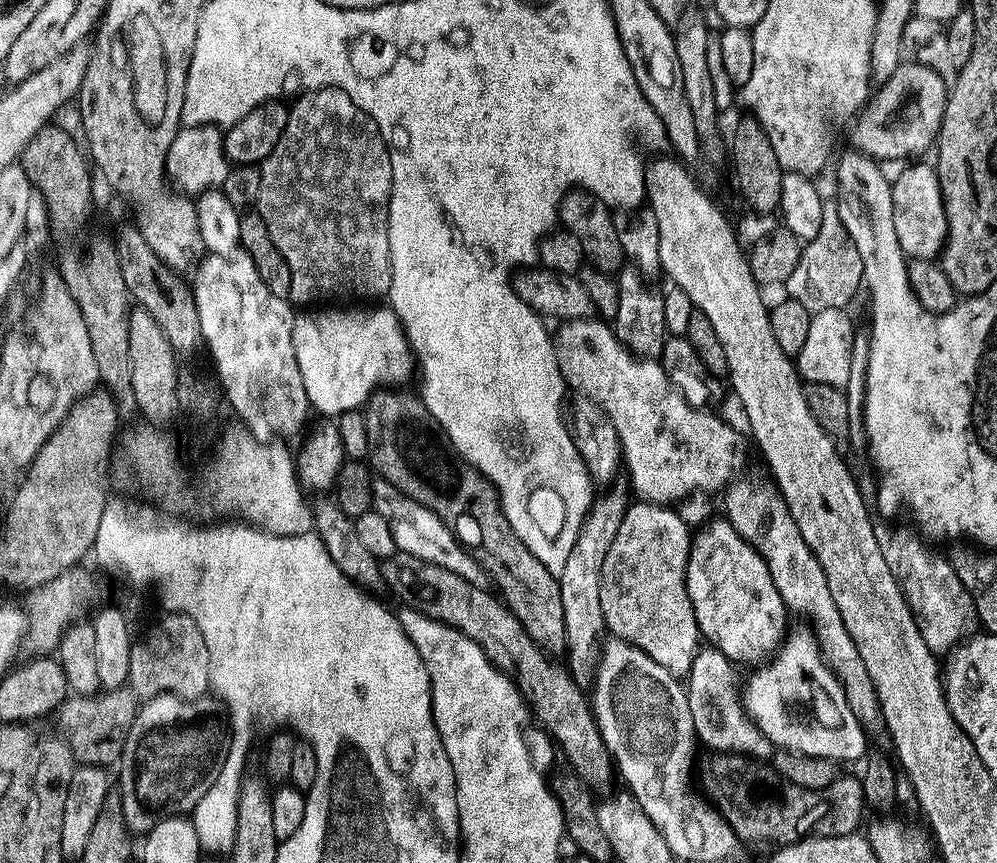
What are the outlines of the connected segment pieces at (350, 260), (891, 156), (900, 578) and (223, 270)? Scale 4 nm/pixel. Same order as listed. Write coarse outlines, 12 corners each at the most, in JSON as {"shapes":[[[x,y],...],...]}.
{"shapes":[[[340,88],[288,109],[255,211],[288,300],[392,281],[384,133]],[[901,62],[855,117],[851,147],[916,158],[940,135],[949,85]],[[909,528],[878,546],[932,652],[981,627],[951,563]],[[247,254],[190,287],[227,407],[261,442],[304,432],[293,305]]]}

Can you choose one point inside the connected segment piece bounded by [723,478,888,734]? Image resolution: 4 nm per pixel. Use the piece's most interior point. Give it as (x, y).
(756, 509)

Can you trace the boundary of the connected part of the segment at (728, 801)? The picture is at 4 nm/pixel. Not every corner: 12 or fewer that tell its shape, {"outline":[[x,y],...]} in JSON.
{"outline":[[716,752],[704,786],[745,845],[851,836],[863,786],[782,783],[763,759]]}

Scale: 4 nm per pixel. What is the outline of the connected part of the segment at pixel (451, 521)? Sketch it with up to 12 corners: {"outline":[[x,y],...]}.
{"outline":[[415,391],[363,409],[375,475],[434,510],[545,652],[568,647],[552,572]]}

